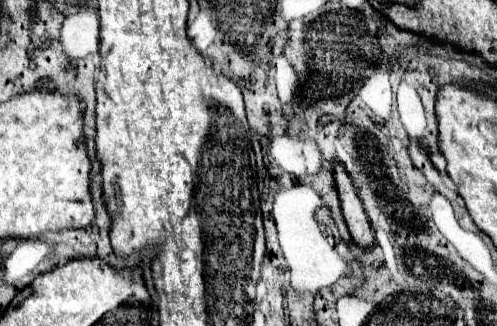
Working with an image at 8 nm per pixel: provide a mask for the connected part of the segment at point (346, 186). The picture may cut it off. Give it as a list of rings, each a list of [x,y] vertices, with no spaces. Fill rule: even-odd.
[[[336,163],[334,175],[336,175],[336,187],[338,187],[338,195],[342,201],[342,209],[344,209],[348,229],[350,229],[356,245],[370,249],[374,245],[374,231],[370,227],[370,221],[366,217],[362,201],[354,189],[354,183],[340,163]]]

